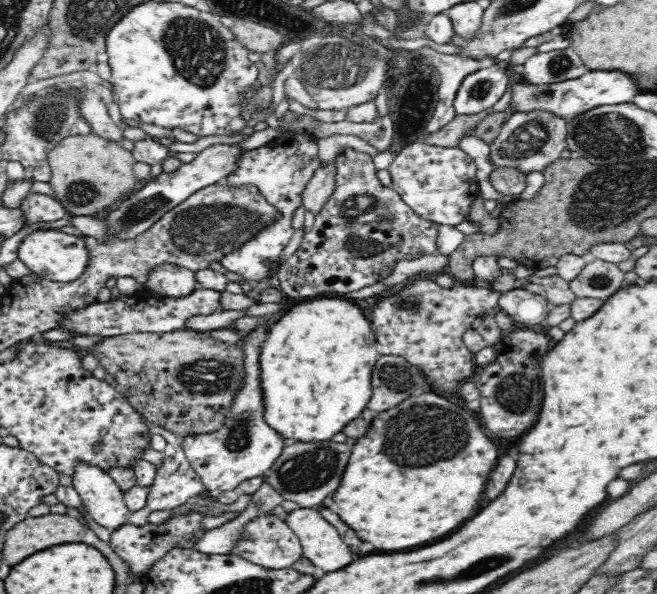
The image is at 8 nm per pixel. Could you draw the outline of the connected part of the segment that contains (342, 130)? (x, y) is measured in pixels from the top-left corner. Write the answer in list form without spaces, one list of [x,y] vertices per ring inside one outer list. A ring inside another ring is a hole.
[[[389,114],[371,124],[368,122],[355,124],[349,120],[334,122],[334,124],[319,122],[319,126],[314,128],[312,133],[318,138],[326,138],[333,134],[354,134],[376,147],[378,151],[383,152],[388,150],[394,140],[394,122]]]

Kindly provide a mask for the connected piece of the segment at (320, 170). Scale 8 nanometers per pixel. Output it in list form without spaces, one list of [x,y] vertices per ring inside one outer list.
[[[336,162],[316,168],[312,178],[302,192],[302,204],[316,216],[336,186]]]

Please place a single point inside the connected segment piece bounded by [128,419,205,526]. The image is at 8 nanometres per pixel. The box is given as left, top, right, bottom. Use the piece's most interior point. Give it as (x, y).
(174, 482)

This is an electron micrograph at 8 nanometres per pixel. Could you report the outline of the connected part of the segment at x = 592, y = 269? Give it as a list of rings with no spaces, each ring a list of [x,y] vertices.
[[[596,259],[586,264],[569,285],[577,298],[599,298],[605,301],[624,286],[624,274],[617,264]]]

